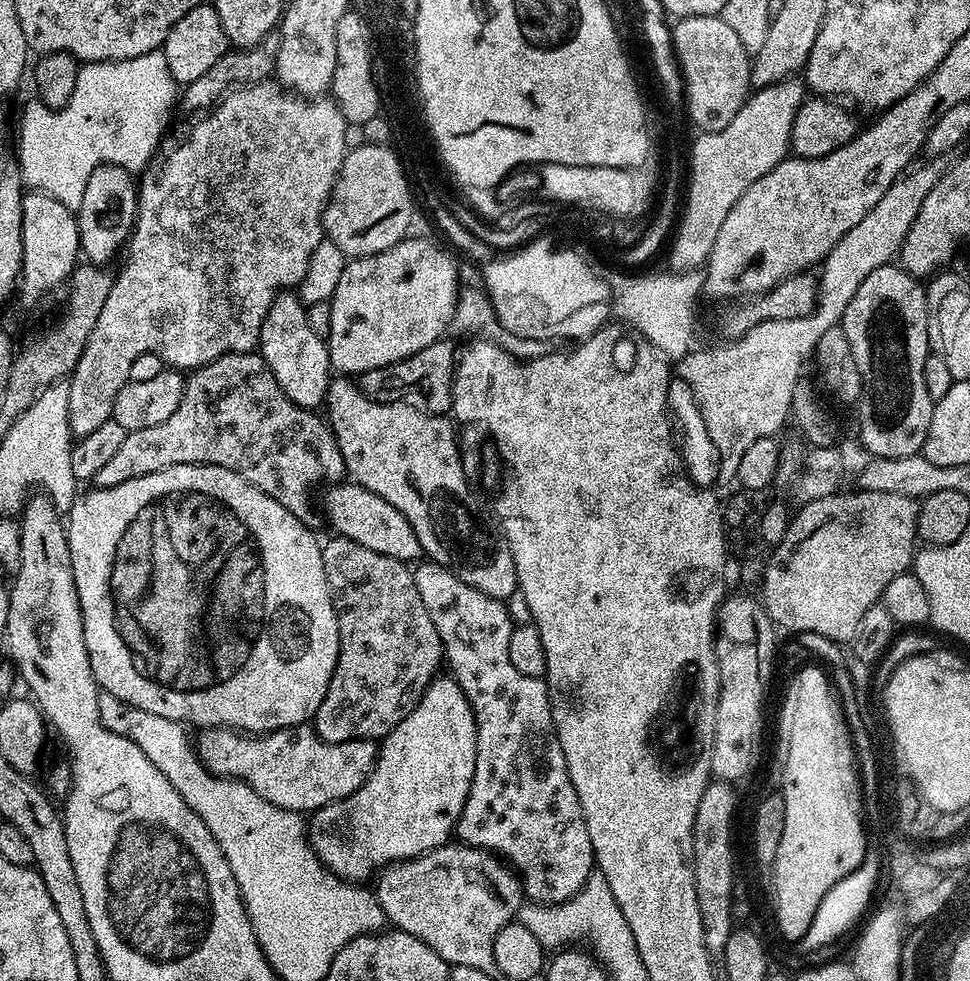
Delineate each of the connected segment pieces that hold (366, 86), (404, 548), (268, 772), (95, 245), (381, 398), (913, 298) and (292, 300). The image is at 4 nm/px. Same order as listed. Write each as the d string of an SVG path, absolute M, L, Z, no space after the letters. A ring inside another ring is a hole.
M349 10L338 18L338 30L334 34L334 46L336 47L336 57L334 58L334 78L330 89L331 99L335 100L338 110L348 121L349 125L361 126L370 118L381 115L382 93L376 87L375 78L372 76L371 64L374 53L374 40L370 35L370 24L355 10Z
M341 482L331 485L324 496L322 516L328 519L331 530L337 536L345 536L360 546L367 546L377 554L386 554L390 558L398 558L405 562L416 562L424 556L422 546L418 542L418 534L414 534L414 526L386 498L378 498L370 490L355 482Z
M293 726L280 728L277 732L263 734L245 734L234 728L205 728L195 737L194 747L200 761L216 776L230 776L250 785L254 794L266 798L266 802L274 802L282 810L290 810L301 814L317 812L330 802L338 802L362 782L374 770L378 744L375 740L347 740L346 742L326 742L316 733L312 726Z
M103 164L86 178L86 190L82 190L82 206L75 209L76 225L80 235L80 250L87 263L108 266L116 251L127 245L128 237L136 222L138 184L133 173L117 164Z
M444 338L438 339L430 346L426 346L426 350L418 350L418 354L410 354L410 358L402 358L402 362L394 362L378 370L359 373L360 388L370 399L383 404L388 404L392 400L411 398L423 405L433 416L451 413L452 378L456 370L457 357L454 352L452 356L452 348L446 341L447 339Z
M895 263L878 266L878 270L874 270L870 278L862 282L862 286L858 286L854 298L850 298L850 306L846 306L842 327L846 338L850 338L854 362L858 362L862 390L855 411L857 410L856 416L860 419L860 440L869 452L869 457L915 456L924 447L934 407L930 394L926 394L926 382L922 382L922 366L926 366L926 358L930 354L929 315L925 285Z
M292 290L280 291L274 298L270 310L266 310L266 318L262 322L260 330L258 354L266 362L266 366L270 366L278 386L282 386L282 390L286 394L286 398L290 398L290 402L294 402L303 408L316 410L319 409L319 404L321 407L328 399L328 386L330 383L328 372L331 373L333 371L333 366L328 357L328 346L325 337L314 334L314 330L310 330L308 309L305 301L300 301L295 296L296 294Z

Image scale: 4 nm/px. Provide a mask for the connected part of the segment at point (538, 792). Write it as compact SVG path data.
M420 562L415 565L412 577L418 586L418 595L422 597L426 611L434 622L434 627L438 629L438 634L442 638L444 647L444 659L447 671L452 679L462 686L462 692L472 707L474 722L476 723L476 761L474 762L474 778L466 798L466 806L460 815L460 821L456 823L455 839L461 844L468 844L471 848L484 848L488 852L495 852L497 856L503 858L514 869L517 876L522 881L525 897L529 901L537 904L560 904L564 900L569 900L590 878L594 871L594 853L590 846L590 830L586 830L586 818L582 814L582 806L578 802L578 794L574 790L574 782L570 782L570 774L566 766L566 758L562 754L562 746L556 737L556 728L552 724L552 703L548 697L548 686L544 680L538 678L526 678L526 674L518 674L518 670L510 662L510 634L514 623L508 613L508 605L503 600L495 600L482 590L476 590L462 578L455 576L449 568L442 567L441 564L431 562Z

